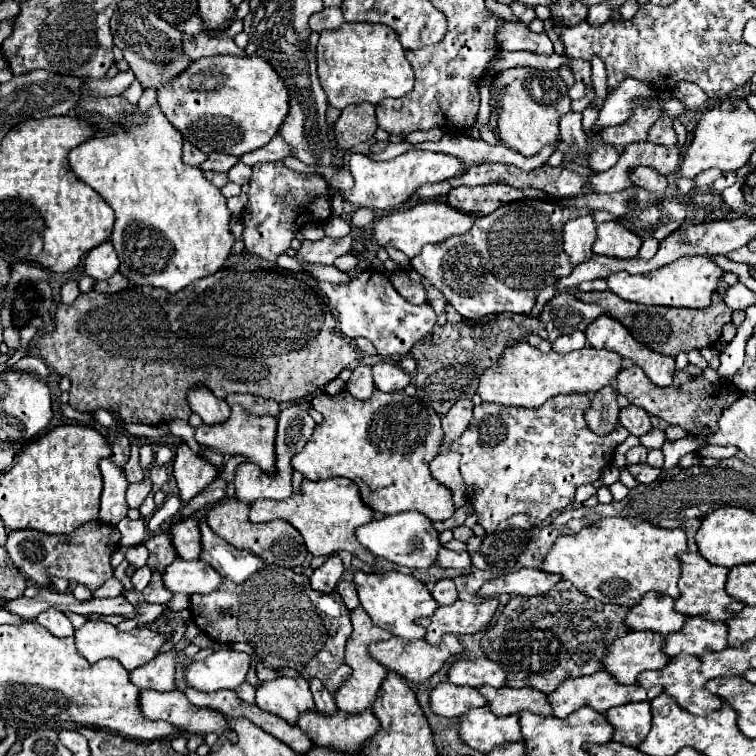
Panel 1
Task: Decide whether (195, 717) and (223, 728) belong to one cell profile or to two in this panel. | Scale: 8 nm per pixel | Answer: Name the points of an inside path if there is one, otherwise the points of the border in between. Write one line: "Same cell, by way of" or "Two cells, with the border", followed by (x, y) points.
Same cell, by way of (207, 723)

